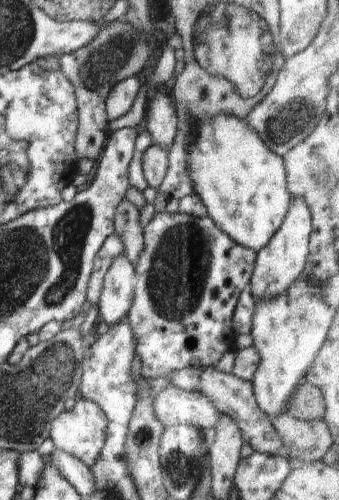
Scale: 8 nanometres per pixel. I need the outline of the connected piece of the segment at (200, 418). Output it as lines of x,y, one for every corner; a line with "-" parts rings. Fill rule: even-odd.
170,384
155,394
153,412
164,427
188,424
208,434
221,414
201,392
189,392

